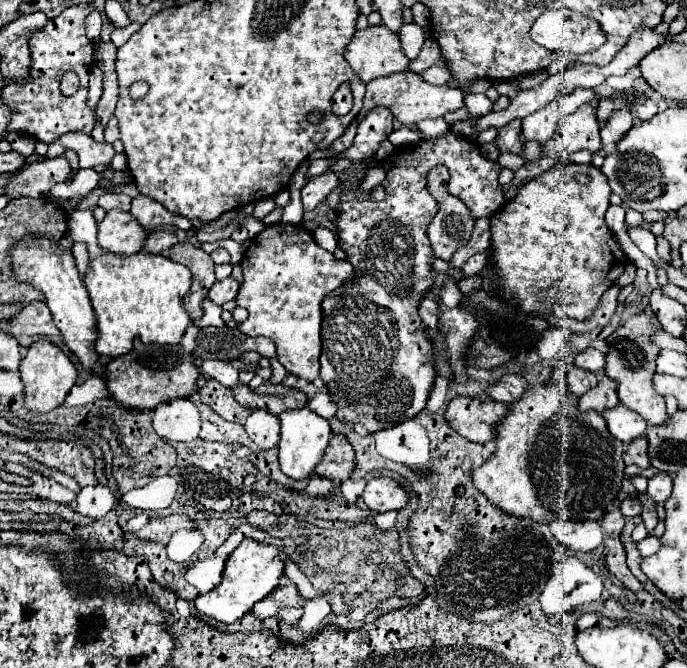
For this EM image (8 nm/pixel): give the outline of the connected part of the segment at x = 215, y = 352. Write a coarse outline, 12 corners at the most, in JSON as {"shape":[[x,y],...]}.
{"shape":[[238,328],[200,330],[196,360],[232,362],[246,352],[272,360],[268,338]]}

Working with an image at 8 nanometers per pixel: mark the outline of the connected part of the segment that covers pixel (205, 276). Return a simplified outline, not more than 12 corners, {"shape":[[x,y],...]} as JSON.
{"shape":[[190,242],[170,248],[170,260],[192,272],[184,308],[190,320],[202,314],[214,278],[214,262]]}

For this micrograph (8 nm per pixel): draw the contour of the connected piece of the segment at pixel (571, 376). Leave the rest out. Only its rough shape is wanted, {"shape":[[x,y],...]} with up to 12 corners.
{"shape":[[570,368],[566,378],[572,394],[586,394],[598,382],[588,370]]}

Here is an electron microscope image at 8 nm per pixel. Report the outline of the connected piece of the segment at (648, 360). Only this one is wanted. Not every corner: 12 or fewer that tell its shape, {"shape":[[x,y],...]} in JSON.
{"shape":[[652,312],[608,336],[606,374],[620,404],[650,426],[666,420],[652,390],[660,348]]}

